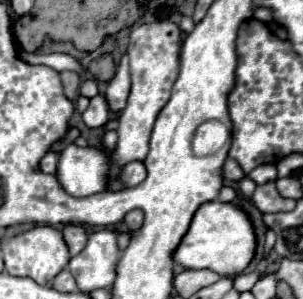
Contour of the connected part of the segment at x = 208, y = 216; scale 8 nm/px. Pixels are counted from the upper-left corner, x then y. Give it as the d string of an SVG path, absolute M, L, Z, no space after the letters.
M211 201L197 209L189 231L175 251L175 261L181 263L185 269L211 269L223 277L235 277L249 267L255 251L257 237L251 217L239 205Z

